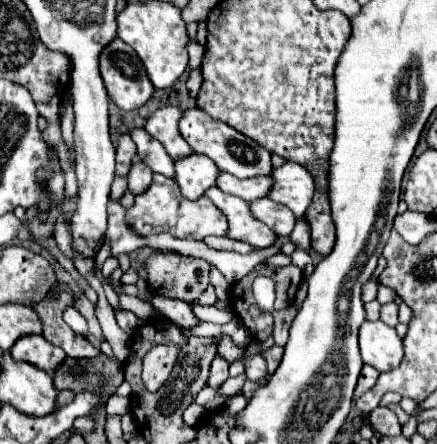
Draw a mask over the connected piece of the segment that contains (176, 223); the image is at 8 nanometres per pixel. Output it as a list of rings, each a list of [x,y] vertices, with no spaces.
[[[154,173],[150,189],[142,195],[136,195],[136,203],[126,211],[126,219],[132,225],[132,229],[140,235],[154,235],[166,231],[178,239],[204,239],[208,235],[226,237],[228,233],[226,215],[218,207],[214,207],[214,203],[208,197],[202,197],[198,201],[184,199],[174,179],[158,173]]]

